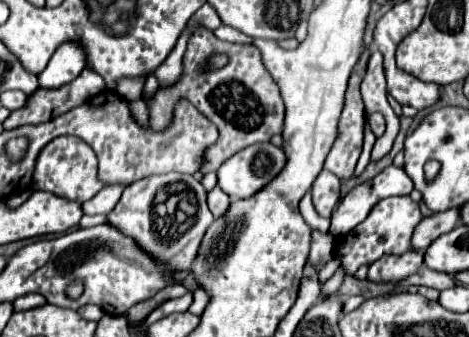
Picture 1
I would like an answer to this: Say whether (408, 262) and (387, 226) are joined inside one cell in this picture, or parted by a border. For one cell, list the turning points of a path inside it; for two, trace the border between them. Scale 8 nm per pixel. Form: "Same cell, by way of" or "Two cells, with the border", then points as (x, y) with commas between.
Two cells, with the border (370, 266), (375, 261), (378, 261), (383, 255), (402, 255), (403, 253), (406, 253), (407, 251), (409, 251), (409, 249), (412, 248)

